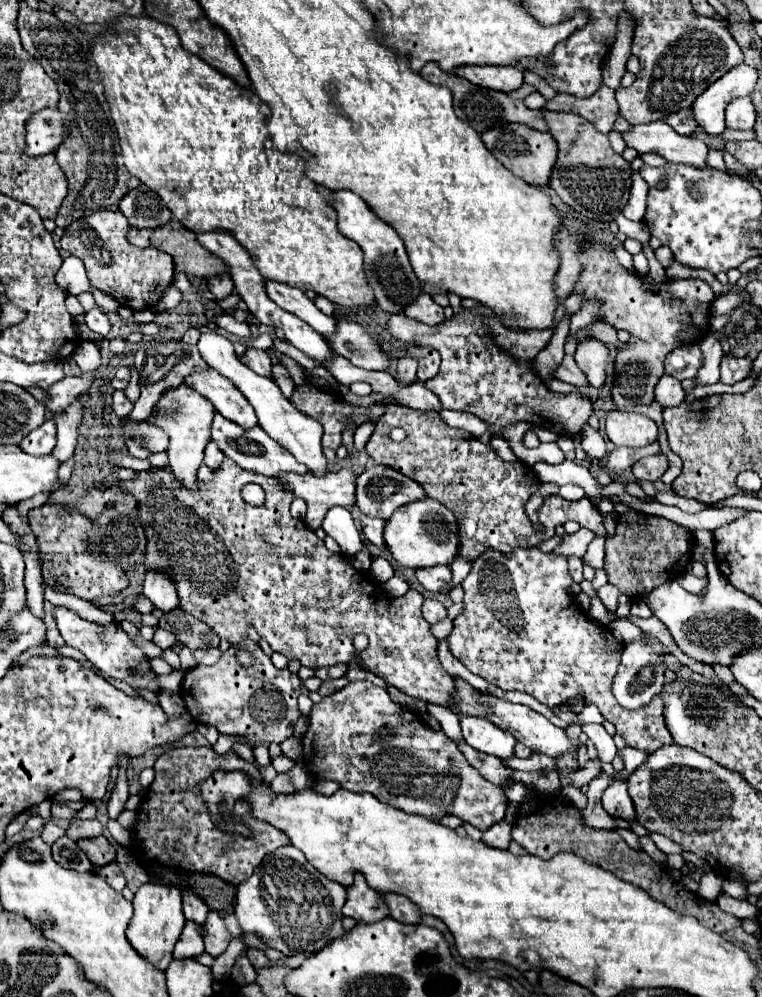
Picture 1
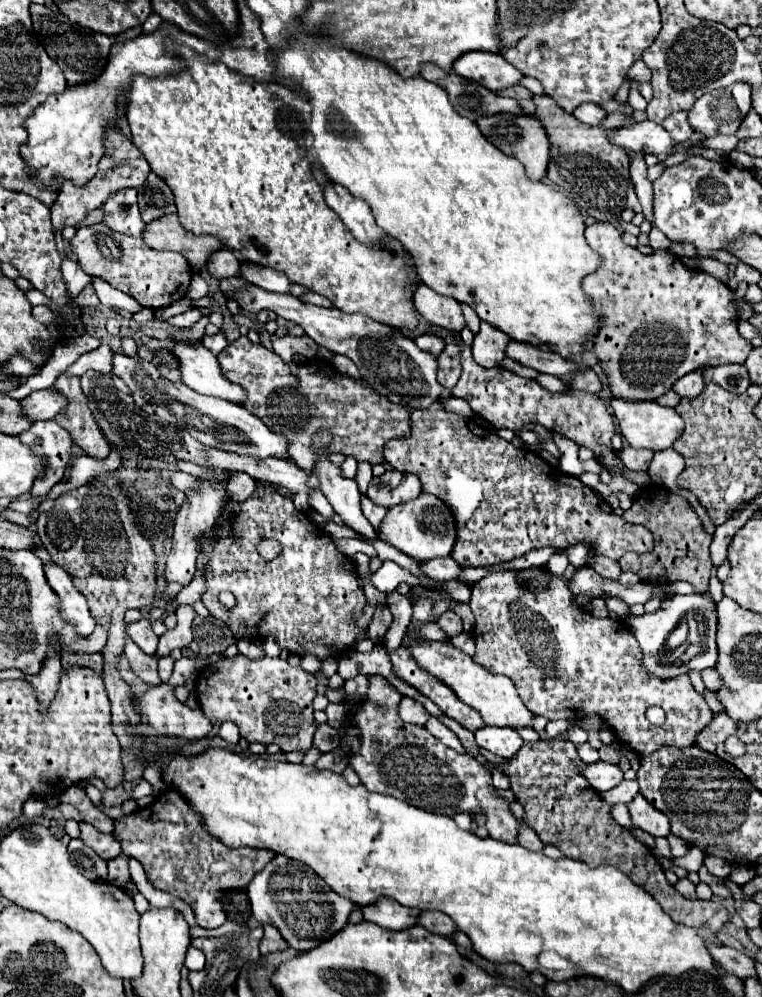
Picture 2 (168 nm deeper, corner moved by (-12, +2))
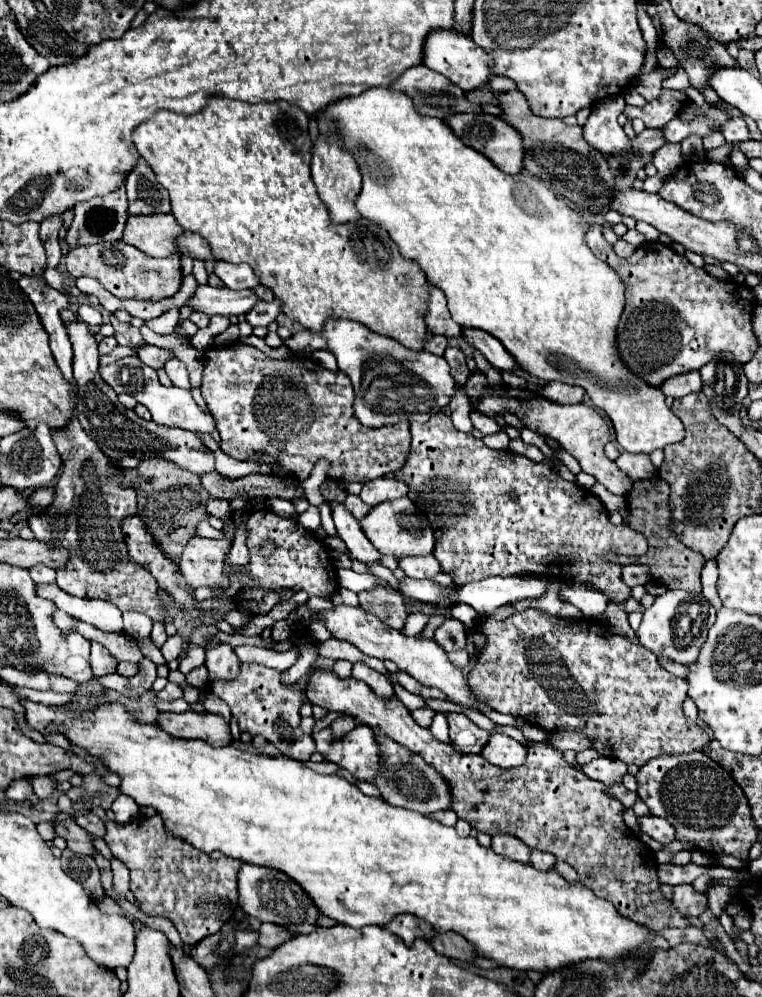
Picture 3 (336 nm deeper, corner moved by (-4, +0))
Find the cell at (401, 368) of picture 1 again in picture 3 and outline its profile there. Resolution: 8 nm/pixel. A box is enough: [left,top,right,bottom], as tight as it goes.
[425,336,447,356]

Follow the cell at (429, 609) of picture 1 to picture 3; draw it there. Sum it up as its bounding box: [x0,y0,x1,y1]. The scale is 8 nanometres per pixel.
[433,618,465,652]

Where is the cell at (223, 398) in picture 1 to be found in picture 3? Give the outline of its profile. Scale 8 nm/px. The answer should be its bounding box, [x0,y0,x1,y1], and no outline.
[165,358,191,390]

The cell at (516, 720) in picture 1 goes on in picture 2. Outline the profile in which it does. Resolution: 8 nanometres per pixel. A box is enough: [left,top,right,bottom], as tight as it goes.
[413,640,535,726]

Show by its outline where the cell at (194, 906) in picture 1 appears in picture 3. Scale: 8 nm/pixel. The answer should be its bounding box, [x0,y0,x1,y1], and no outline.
[91,806,243,946]

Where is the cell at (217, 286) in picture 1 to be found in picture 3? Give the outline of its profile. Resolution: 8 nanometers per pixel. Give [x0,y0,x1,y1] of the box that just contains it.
[177,232,217,262]

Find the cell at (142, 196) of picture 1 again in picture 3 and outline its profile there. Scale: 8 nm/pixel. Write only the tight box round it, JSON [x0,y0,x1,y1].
[127,160,171,216]

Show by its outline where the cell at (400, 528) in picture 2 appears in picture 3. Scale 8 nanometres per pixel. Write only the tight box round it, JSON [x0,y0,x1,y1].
[361,496,435,558]

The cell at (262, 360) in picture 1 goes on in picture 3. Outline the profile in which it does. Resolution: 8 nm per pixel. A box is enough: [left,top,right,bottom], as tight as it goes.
[201,342,411,482]

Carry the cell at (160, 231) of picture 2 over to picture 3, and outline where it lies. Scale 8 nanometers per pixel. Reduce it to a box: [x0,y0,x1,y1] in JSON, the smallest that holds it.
[123,214,183,258]

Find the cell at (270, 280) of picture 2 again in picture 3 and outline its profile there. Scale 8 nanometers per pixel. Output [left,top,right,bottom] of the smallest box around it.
[215,262,259,288]

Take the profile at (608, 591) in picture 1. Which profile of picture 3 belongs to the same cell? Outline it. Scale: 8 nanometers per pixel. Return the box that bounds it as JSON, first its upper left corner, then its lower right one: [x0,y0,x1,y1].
[623,564,651,588]

